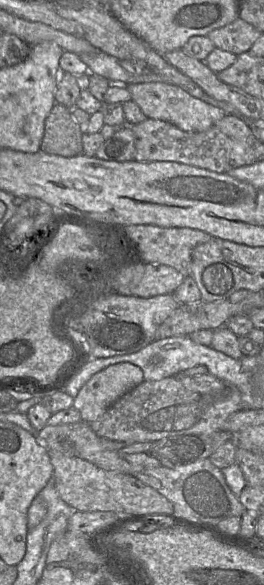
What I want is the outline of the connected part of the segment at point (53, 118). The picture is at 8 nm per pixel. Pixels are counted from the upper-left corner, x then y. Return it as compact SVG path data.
M55 103L45 120L40 149L48 154L73 157L83 153L83 132L65 106Z

